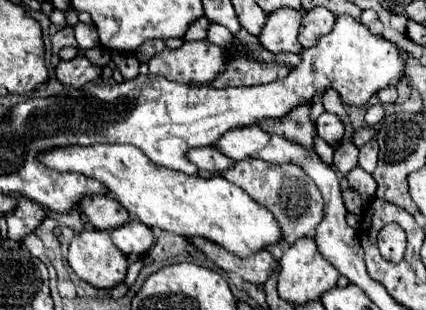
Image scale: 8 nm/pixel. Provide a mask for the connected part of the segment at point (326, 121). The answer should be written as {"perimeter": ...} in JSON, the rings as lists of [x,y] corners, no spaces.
{"perimeter":[[[322,113],[316,121],[316,133],[318,137],[322,137],[328,145],[340,143],[342,135],[344,135],[344,123],[340,121],[340,117],[332,115],[332,113]]]}

